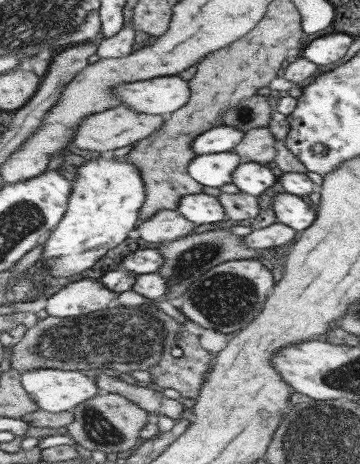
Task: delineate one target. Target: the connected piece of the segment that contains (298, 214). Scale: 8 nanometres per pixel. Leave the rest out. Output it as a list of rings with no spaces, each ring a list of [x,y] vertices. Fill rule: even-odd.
[[[285,191],[272,200],[273,211],[279,221],[298,231],[304,231],[312,226],[318,217],[317,211],[299,195]]]

